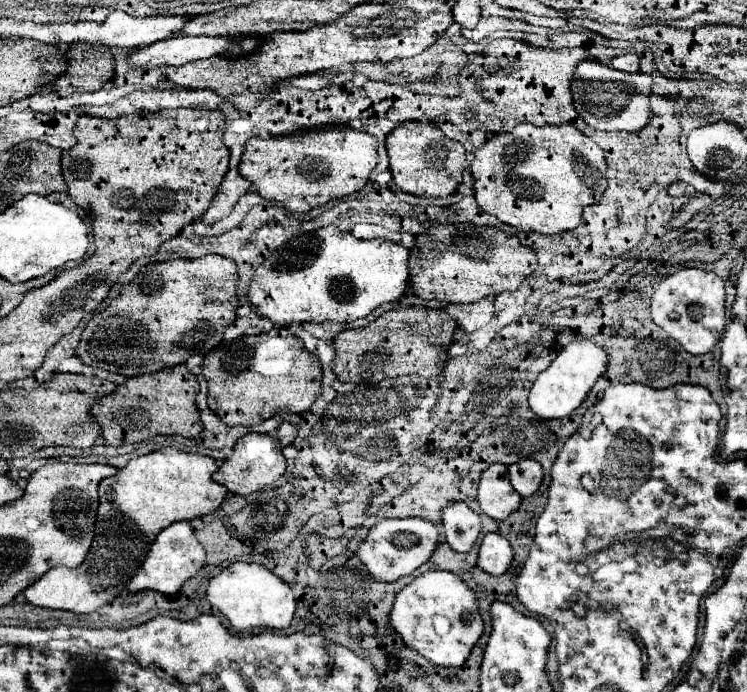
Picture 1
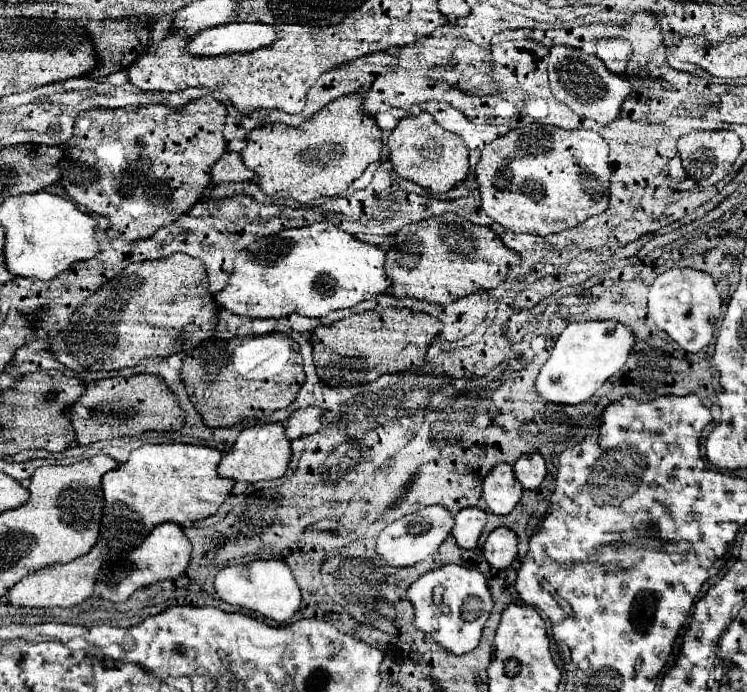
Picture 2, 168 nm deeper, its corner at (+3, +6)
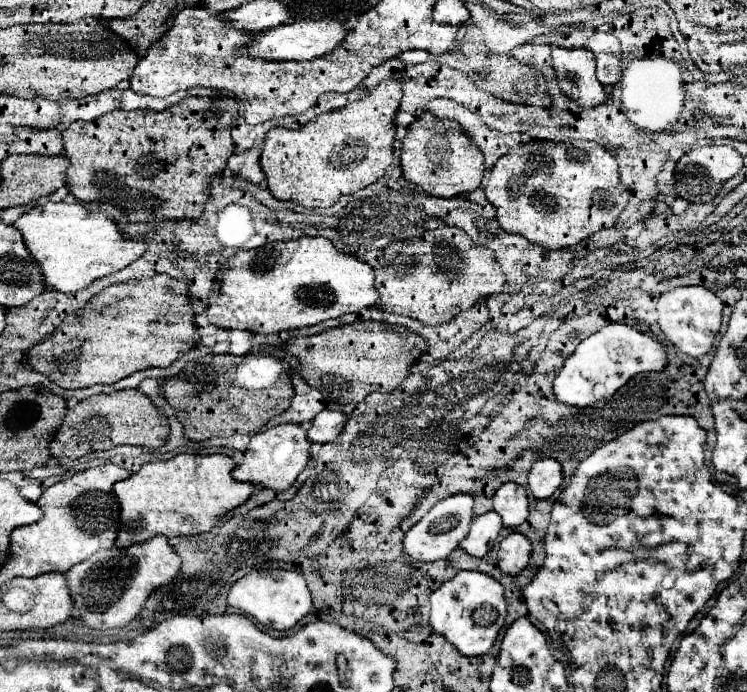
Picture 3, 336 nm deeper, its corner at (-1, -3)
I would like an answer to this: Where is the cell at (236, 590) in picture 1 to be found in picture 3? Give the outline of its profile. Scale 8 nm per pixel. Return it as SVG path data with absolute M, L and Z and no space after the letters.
M273 570L273 572L251 572L237 580L227 596L227 602L233 608L257 618L263 626L271 626L275 630L293 628L303 616L307 616L313 608L311 592L305 584L305 578L295 570Z

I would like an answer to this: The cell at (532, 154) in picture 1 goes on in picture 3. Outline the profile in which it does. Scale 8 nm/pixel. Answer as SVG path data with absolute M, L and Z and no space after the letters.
M533 140L511 148L497 160L489 174L485 188L489 202L497 208L497 222L505 232L521 234L529 242L539 244L547 250L569 248L581 240L597 234L603 228L611 228L629 202L629 194L619 178L619 166L615 158L597 142L567 140L567 142L545 142Z

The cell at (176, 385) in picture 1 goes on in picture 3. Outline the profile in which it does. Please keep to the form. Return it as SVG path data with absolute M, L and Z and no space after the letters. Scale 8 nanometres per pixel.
M129 388L113 394L97 394L69 408L55 438L49 444L49 452L53 458L57 458L61 466L67 466L79 456L97 450L109 450L121 444L161 448L167 436L169 424L161 410L145 394L141 394L135 388Z

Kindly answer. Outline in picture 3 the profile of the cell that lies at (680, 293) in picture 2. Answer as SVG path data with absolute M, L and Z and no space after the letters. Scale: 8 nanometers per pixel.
M683 286L683 288L673 288L671 292L665 292L659 298L657 324L673 346L697 358L713 348L713 340L721 326L721 312L723 312L723 302L711 290L703 286Z

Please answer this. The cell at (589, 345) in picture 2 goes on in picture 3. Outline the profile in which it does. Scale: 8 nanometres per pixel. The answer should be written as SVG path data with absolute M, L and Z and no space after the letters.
M607 324L587 340L583 340L575 354L569 356L555 378L555 396L563 404L571 406L591 406L597 400L611 398L621 386L627 384L637 374L643 372L659 372L667 368L667 352L665 348L653 340L649 334L639 332L627 324Z

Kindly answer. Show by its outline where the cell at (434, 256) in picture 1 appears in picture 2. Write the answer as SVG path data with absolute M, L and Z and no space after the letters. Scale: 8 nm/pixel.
M441 215L411 223L395 233L395 243L387 253L387 275L393 279L393 295L447 305L471 293L497 287L519 259L521 255L509 249L491 227L461 219L445 221Z

